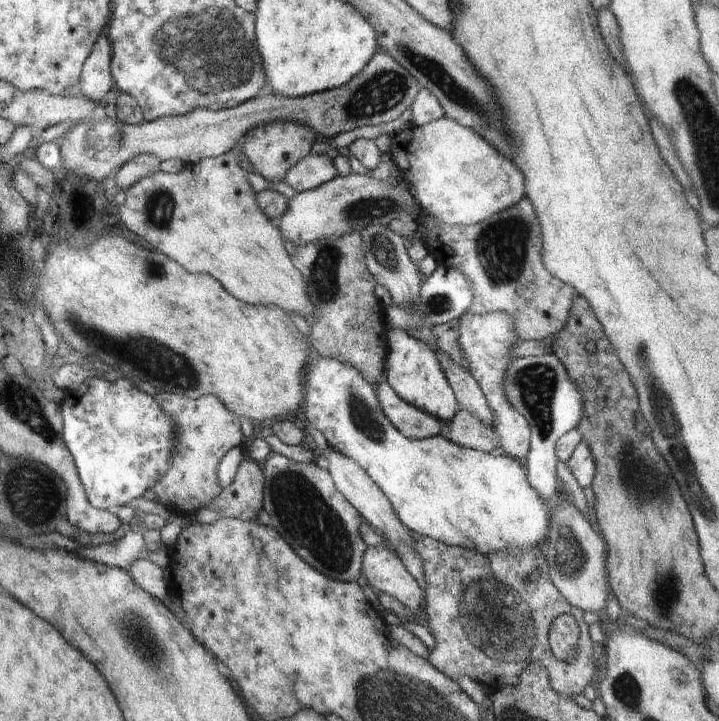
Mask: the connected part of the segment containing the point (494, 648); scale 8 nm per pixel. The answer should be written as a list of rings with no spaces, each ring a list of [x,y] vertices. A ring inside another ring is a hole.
[[[416,536],[415,551],[422,559],[427,588],[424,590],[428,630],[436,641],[434,648],[428,648],[428,662],[445,674],[451,681],[470,678],[484,684],[493,692],[505,687],[514,687],[520,675],[532,663],[542,663],[547,670],[552,690],[566,697],[574,698],[584,688],[598,679],[595,658],[592,655],[594,641],[588,636],[588,624],[584,622],[582,609],[572,606],[557,591],[549,577],[544,554],[534,548],[526,552],[504,550],[489,557],[478,556],[477,552],[462,550],[458,545],[447,545],[432,537]],[[558,615],[571,615],[579,628],[579,639],[575,657],[570,662],[558,660],[551,651],[549,634],[551,623]]]

